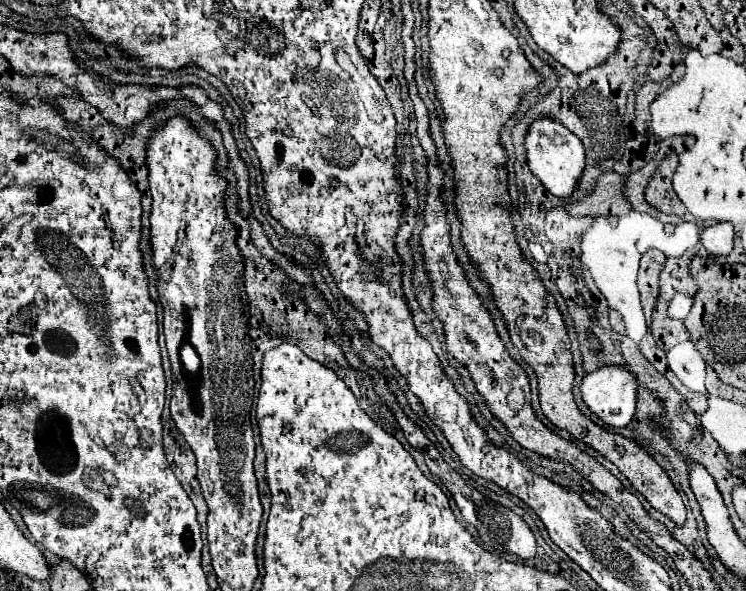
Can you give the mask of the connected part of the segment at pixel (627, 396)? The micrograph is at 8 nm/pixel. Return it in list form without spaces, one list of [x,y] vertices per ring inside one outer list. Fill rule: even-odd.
[[[602,366],[592,374],[586,374],[580,384],[580,394],[584,404],[594,412],[604,424],[614,428],[624,428],[630,424],[636,408],[636,378],[622,366]]]

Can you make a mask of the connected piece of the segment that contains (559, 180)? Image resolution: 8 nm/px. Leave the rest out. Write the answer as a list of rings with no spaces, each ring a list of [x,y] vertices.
[[[540,118],[534,120],[528,128],[526,134],[526,158],[528,158],[528,168],[530,172],[554,194],[560,198],[568,198],[572,196],[576,182],[584,170],[584,146],[582,142],[558,120],[554,118]]]

